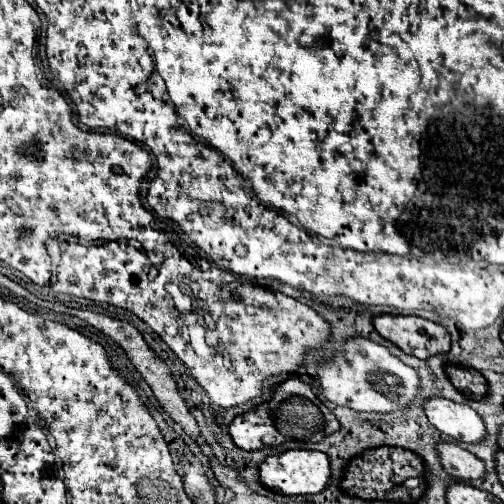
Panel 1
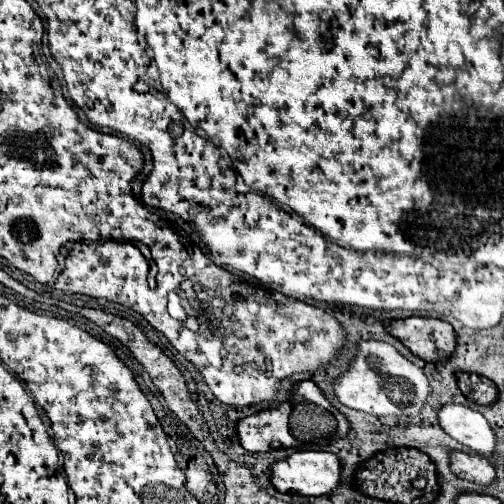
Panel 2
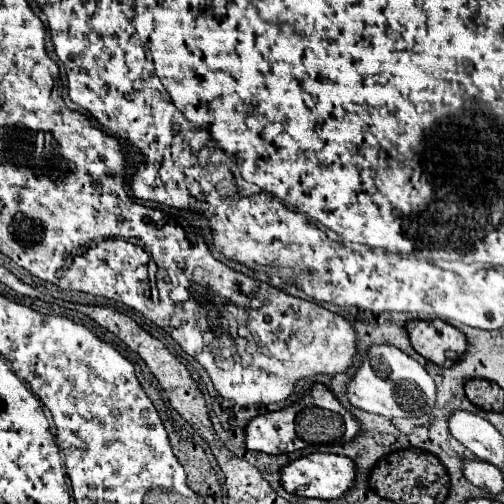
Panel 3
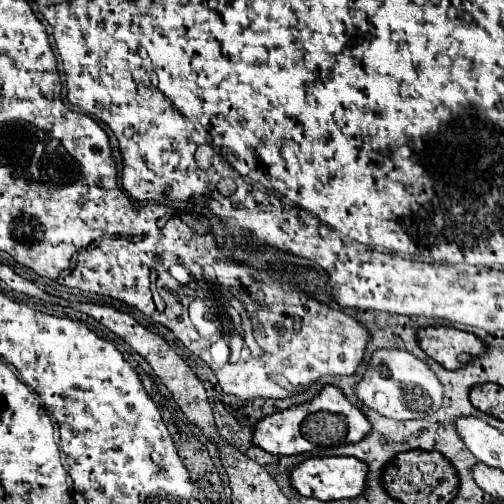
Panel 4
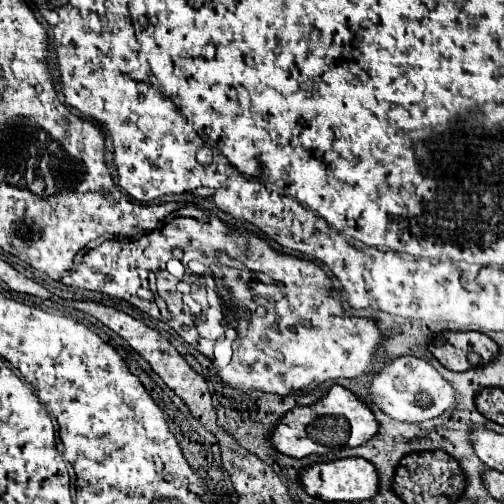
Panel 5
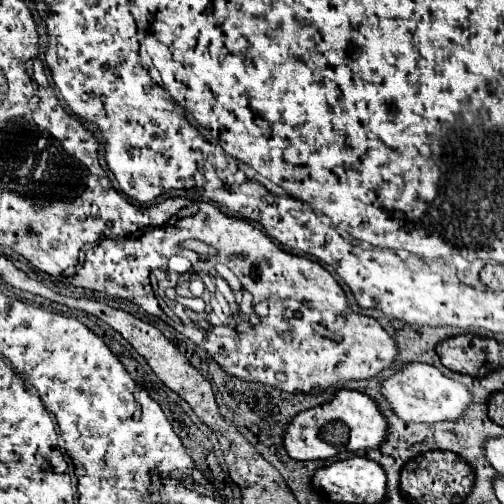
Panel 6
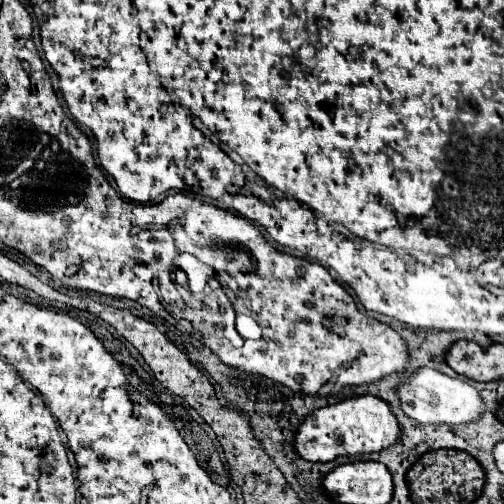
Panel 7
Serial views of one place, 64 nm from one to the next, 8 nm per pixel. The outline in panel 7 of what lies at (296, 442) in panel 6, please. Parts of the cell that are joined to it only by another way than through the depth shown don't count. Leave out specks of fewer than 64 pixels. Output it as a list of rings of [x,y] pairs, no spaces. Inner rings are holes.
[[[370,394],[350,396],[338,404],[314,410],[304,418],[294,436],[294,452],[310,462],[330,462],[338,456],[370,454],[394,444],[400,438],[400,428],[390,412],[390,406]]]

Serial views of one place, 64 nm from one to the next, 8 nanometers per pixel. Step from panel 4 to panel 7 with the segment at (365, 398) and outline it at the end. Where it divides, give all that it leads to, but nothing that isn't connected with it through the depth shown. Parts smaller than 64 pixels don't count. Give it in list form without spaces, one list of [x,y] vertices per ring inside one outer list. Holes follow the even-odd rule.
[[[428,366],[418,368],[412,378],[398,384],[396,394],[404,414],[420,424],[464,424],[482,416],[480,394],[468,382],[450,378]]]

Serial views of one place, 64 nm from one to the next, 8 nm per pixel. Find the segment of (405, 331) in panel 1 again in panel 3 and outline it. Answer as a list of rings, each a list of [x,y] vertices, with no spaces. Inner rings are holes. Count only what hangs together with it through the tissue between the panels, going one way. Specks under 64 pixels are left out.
[[[438,318],[410,320],[406,332],[412,348],[438,366],[452,366],[466,352],[466,336]]]

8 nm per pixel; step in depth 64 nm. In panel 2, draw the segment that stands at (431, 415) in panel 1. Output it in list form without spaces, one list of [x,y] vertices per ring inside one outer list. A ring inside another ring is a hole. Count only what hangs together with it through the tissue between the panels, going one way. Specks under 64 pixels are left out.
[[[448,402],[440,406],[436,416],[440,428],[448,436],[466,444],[480,456],[492,456],[496,436],[480,412],[472,410],[470,406]]]

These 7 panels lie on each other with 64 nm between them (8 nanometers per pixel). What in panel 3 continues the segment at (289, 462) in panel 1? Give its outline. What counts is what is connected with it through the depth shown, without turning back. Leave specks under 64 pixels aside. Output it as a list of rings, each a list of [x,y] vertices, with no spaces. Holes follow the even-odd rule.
[[[314,452],[306,454],[280,470],[280,484],[286,492],[306,496],[306,498],[320,498],[320,500],[334,500],[340,498],[348,488],[354,484],[354,464],[346,456]]]

